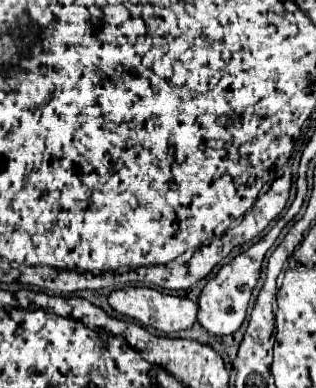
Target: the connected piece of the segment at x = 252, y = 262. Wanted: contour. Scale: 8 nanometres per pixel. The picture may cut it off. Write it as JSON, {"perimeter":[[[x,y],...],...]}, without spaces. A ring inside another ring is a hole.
{"perimeter":[[[282,217],[266,235],[264,239],[260,239],[258,243],[254,243],[248,251],[240,253],[238,257],[232,259],[232,263],[224,265],[214,279],[210,279],[206,283],[206,287],[200,293],[200,303],[198,303],[198,321],[202,323],[202,327],[206,331],[210,331],[212,335],[232,335],[234,331],[238,331],[238,327],[242,325],[244,317],[246,317],[248,310],[248,301],[252,295],[252,289],[258,283],[260,277],[260,269],[262,269],[262,261],[266,251],[274,245],[276,237],[280,235],[282,227],[286,225],[288,217]]]}

